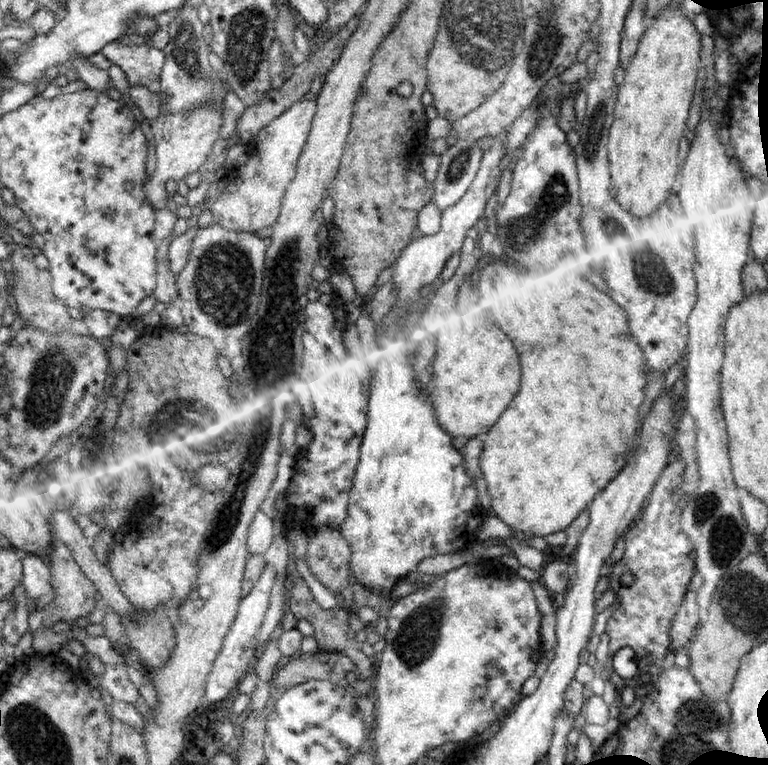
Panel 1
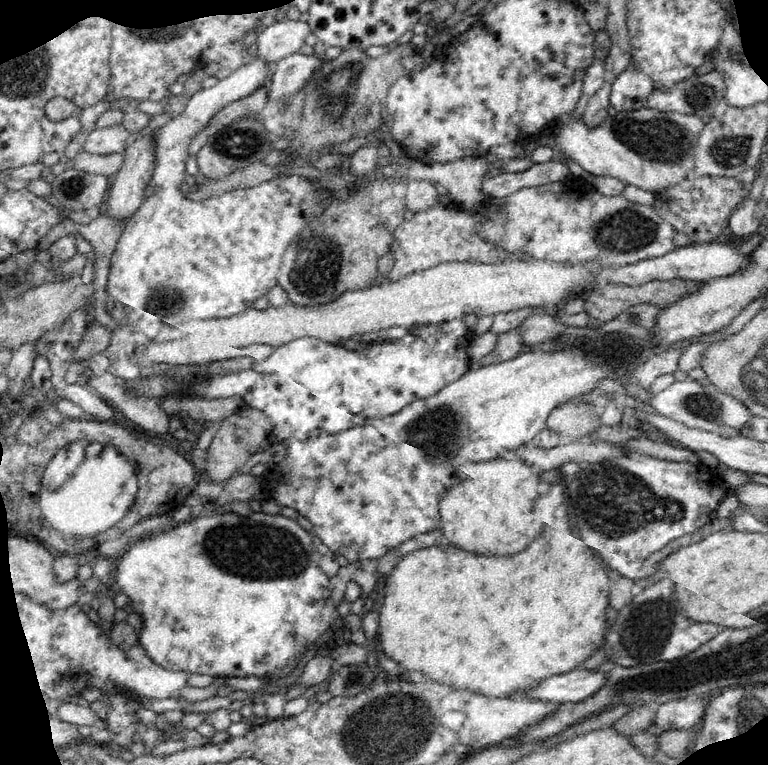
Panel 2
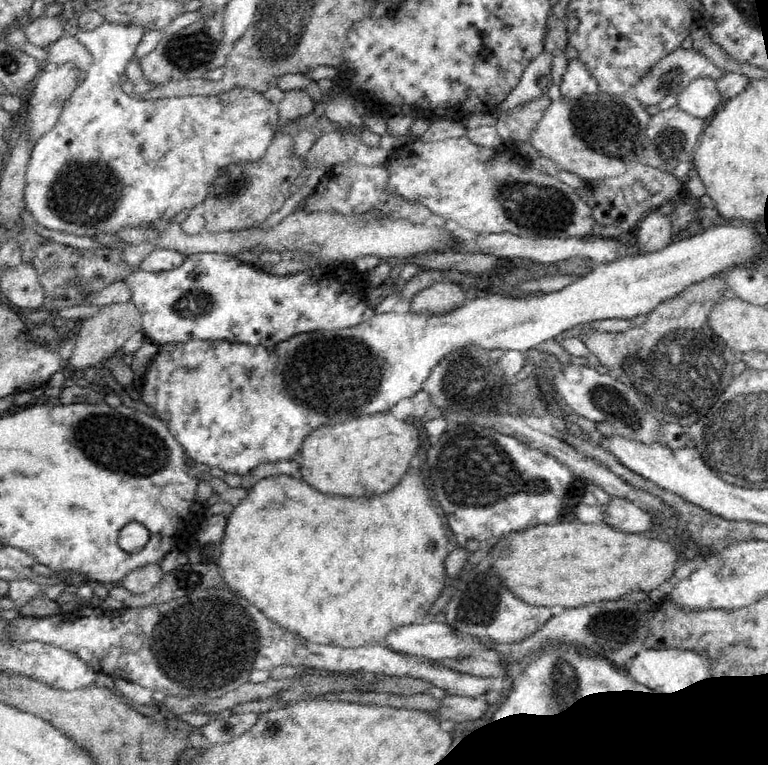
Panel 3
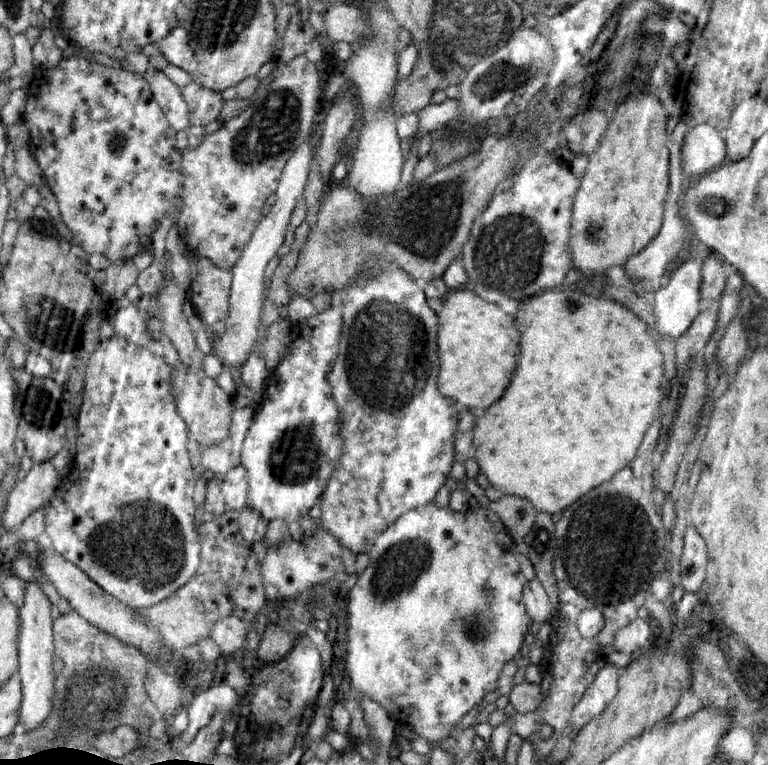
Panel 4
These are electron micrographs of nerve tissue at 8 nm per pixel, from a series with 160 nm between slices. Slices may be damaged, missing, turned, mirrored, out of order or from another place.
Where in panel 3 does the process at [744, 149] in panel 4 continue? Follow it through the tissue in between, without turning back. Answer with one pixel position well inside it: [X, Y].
[672, 673]

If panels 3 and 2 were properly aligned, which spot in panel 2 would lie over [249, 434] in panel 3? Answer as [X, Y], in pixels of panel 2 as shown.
[392, 518]

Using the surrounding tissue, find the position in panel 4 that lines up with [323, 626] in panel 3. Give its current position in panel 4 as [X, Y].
[622, 429]

